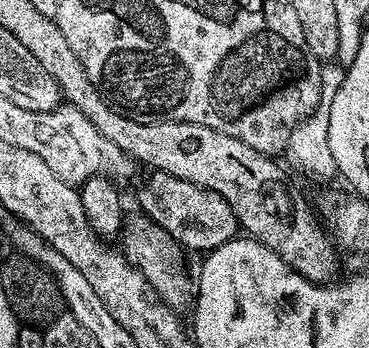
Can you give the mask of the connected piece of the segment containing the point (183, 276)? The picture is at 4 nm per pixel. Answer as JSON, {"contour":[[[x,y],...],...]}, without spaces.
{"contour":[[[139,211],[133,213],[133,217],[131,214],[122,226],[122,252],[125,259],[140,270],[165,305],[175,311],[187,310],[194,301],[194,281],[188,278],[188,269],[184,266],[185,250],[151,218]]]}

